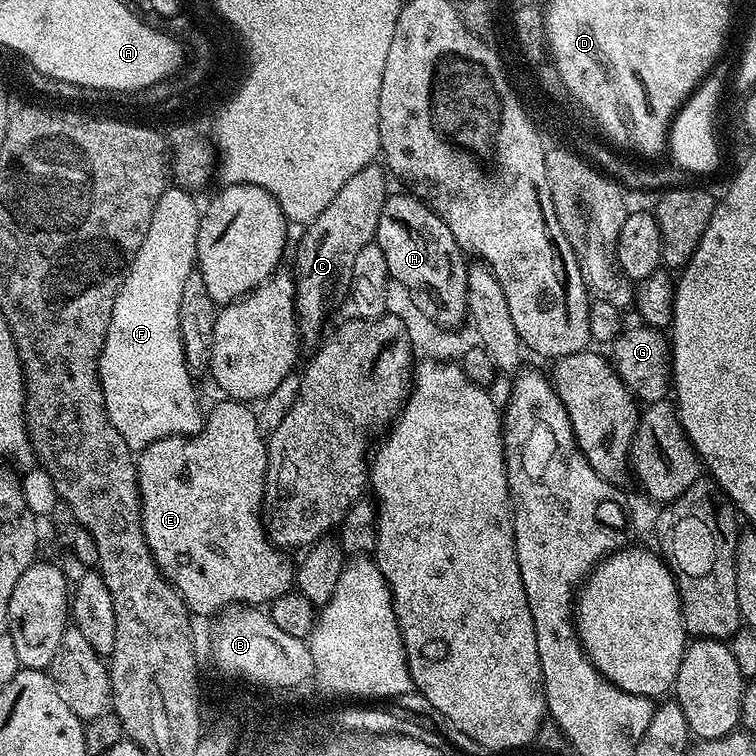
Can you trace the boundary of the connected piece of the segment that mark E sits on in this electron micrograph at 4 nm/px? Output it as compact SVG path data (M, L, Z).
M220 398L220 401L213 406L212 409L207 409L206 419L204 422L204 428L196 436L171 436L170 438L162 438L158 442L154 442L150 446L146 446L138 456L136 460L136 477L138 478L138 486L140 487L140 521L144 527L144 533L146 534L146 542L150 546L152 551L152 557L156 560L157 566L160 568L162 575L168 579L168 583L176 589L176 593L184 599L184 605L187 606L189 613L195 614L196 612L200 616L208 616L211 612L216 612L219 608L223 610L231 609L233 606L268 606L278 599L279 596L284 596L294 584L294 564L293 561L284 560L285 553L281 549L277 548L271 540L268 539L268 533L266 531L265 521L262 519L262 509L264 506L264 479L268 473L268 449L266 447L265 437L260 437L260 428L256 425L256 416L251 412L247 403L239 400L229 400L227 398Z

